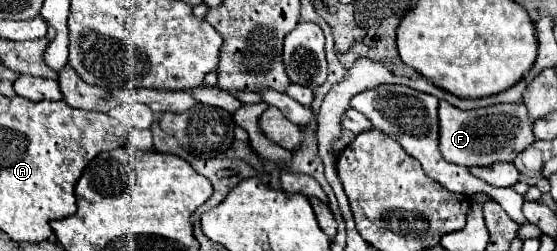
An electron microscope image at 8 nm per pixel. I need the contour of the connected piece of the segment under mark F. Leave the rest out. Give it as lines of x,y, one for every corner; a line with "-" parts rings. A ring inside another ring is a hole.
439,100
439,150
447,162
459,166
489,166
493,162
513,162
519,152
523,152
535,138
531,134
533,122
527,118
527,108
523,104
495,104
477,110
459,110
445,100

